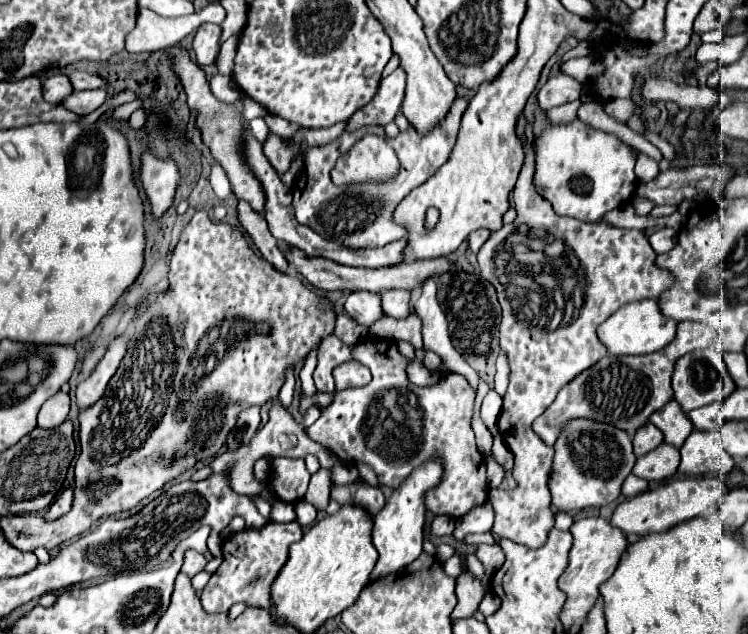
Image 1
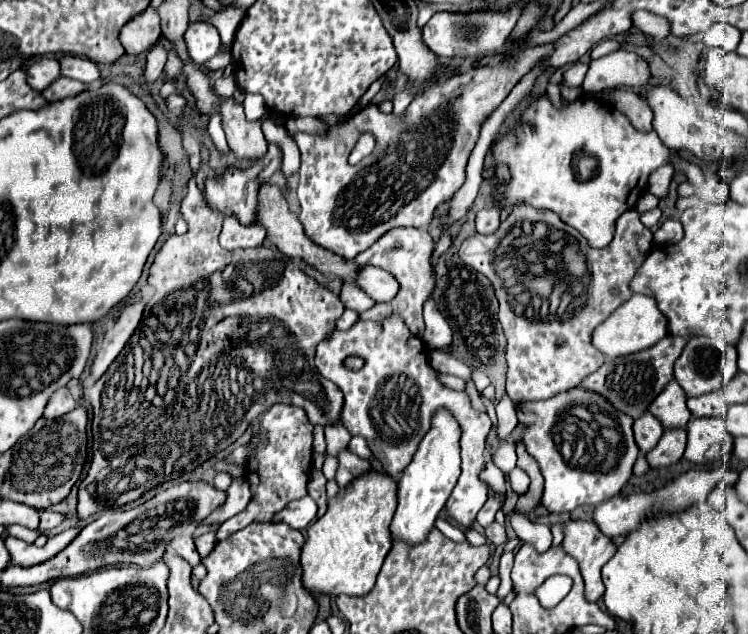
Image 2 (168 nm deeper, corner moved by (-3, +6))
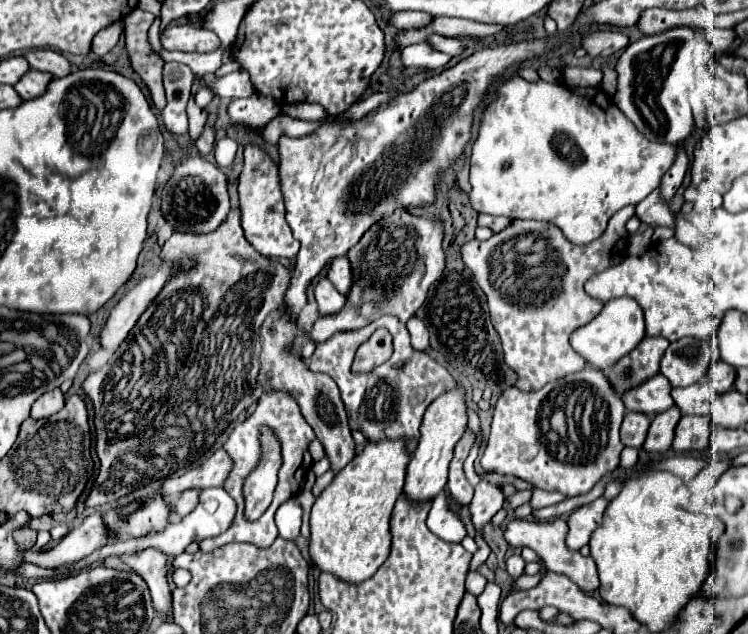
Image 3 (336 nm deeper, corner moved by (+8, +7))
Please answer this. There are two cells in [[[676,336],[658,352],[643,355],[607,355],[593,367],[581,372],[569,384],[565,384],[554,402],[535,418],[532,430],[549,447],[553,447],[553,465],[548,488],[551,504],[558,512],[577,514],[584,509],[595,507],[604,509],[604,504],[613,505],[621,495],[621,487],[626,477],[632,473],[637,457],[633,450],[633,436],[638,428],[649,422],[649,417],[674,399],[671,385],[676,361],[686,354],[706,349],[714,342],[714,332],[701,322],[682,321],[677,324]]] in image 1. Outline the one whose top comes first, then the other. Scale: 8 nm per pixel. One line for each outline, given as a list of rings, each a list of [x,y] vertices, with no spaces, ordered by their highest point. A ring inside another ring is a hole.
[[[679,322],[676,333],[673,340],[658,352],[643,355],[607,355],[601,358],[597,364],[581,372],[561,388],[554,402],[532,422],[533,432],[549,447],[553,447],[560,431],[563,431],[564,425],[570,419],[585,418],[610,424],[633,437],[638,428],[649,422],[651,414],[674,399],[671,379],[676,361],[694,350],[706,349],[714,342],[714,332],[701,322]]]
[[[585,418],[570,419],[560,431],[556,443],[553,444],[554,456],[552,473],[548,488],[551,496],[551,504],[558,512],[577,514],[584,509],[595,507],[604,509],[604,504],[613,505],[618,496],[621,495],[621,487],[626,477],[632,473],[637,457],[633,450],[633,437],[628,432],[620,430],[604,422],[589,420]]]

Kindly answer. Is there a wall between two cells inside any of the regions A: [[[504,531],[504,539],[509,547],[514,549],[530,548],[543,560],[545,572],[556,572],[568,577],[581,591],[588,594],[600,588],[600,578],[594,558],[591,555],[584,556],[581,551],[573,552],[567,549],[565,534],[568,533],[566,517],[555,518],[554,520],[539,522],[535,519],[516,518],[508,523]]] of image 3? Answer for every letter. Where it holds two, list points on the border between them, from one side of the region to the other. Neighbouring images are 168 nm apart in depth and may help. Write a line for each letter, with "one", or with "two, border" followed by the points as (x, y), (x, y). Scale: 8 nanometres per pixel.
A: one

